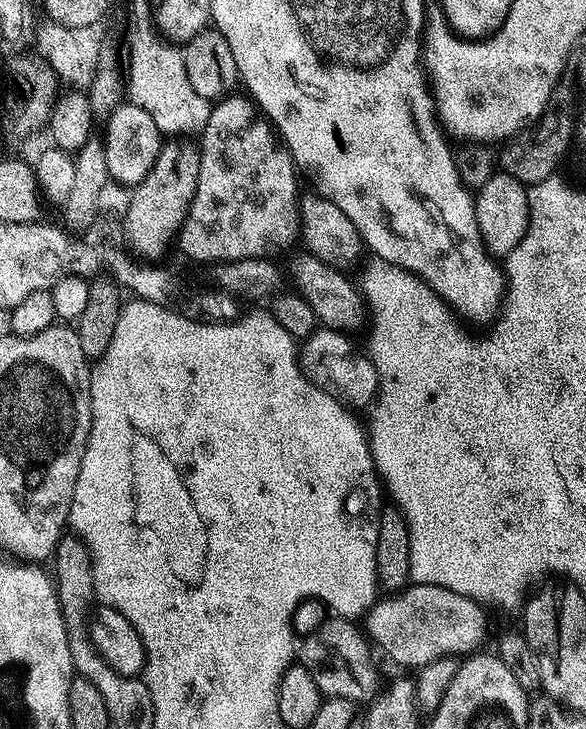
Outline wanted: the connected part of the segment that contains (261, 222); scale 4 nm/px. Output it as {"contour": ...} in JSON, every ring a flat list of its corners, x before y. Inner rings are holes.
{"contour":[[237,94,225,95,223,99,221,99,208,113,208,121,206,122,206,126,203,128,202,135,198,140,201,166,198,170,197,190,189,206,186,219,186,232,188,230,188,237,186,237,180,244,181,250,184,251,190,259,201,260,204,264,212,264,211,266,230,264,238,262,239,260,276,258,279,257,279,252,284,252,287,248,294,247,296,242,298,244,298,241,301,239,300,201,302,190,300,190,299,182,296,181,296,176,298,177,298,169,296,165,292,163,292,156,287,148,285,148,283,143,278,139,276,129,268,123,267,119,265,119,255,103,253,103,247,95,236,95]]}

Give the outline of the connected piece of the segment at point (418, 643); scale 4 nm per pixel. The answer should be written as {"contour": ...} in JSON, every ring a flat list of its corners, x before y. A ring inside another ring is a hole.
{"contour":[[409,583,403,590,377,599,362,620,367,639,404,668,419,670,443,656,472,654,484,640,488,620,479,603,442,586]]}

